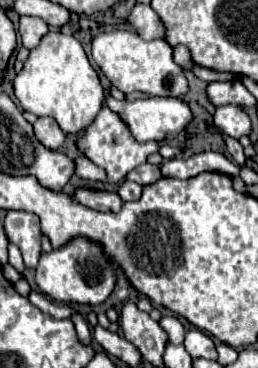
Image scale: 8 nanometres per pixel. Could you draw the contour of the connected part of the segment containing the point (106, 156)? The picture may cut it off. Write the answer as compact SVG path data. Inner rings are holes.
M104 105L104 107L100 109L100 113L96 115L96 119L92 121L92 125L88 125L86 131L84 131L84 135L76 141L76 147L78 147L90 161L94 161L100 169L106 171L104 183L116 185L116 183L124 181L126 175L128 175L134 167L146 163L148 155L150 155L150 153L156 153L156 151L160 149L160 143L156 143L156 141L138 143L138 141L130 135L130 131L128 131L128 127L122 123L122 119L120 119L116 113L112 113L112 111Z

